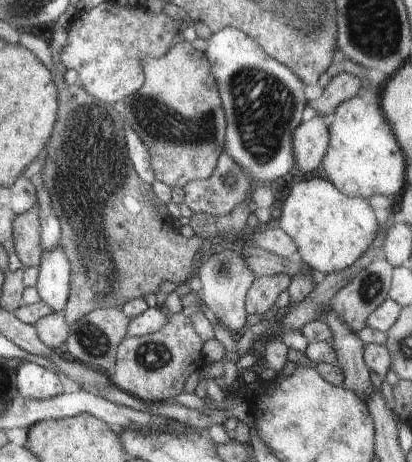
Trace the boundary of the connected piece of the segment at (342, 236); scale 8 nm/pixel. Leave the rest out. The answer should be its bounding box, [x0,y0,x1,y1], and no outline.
[277,176,380,275]

